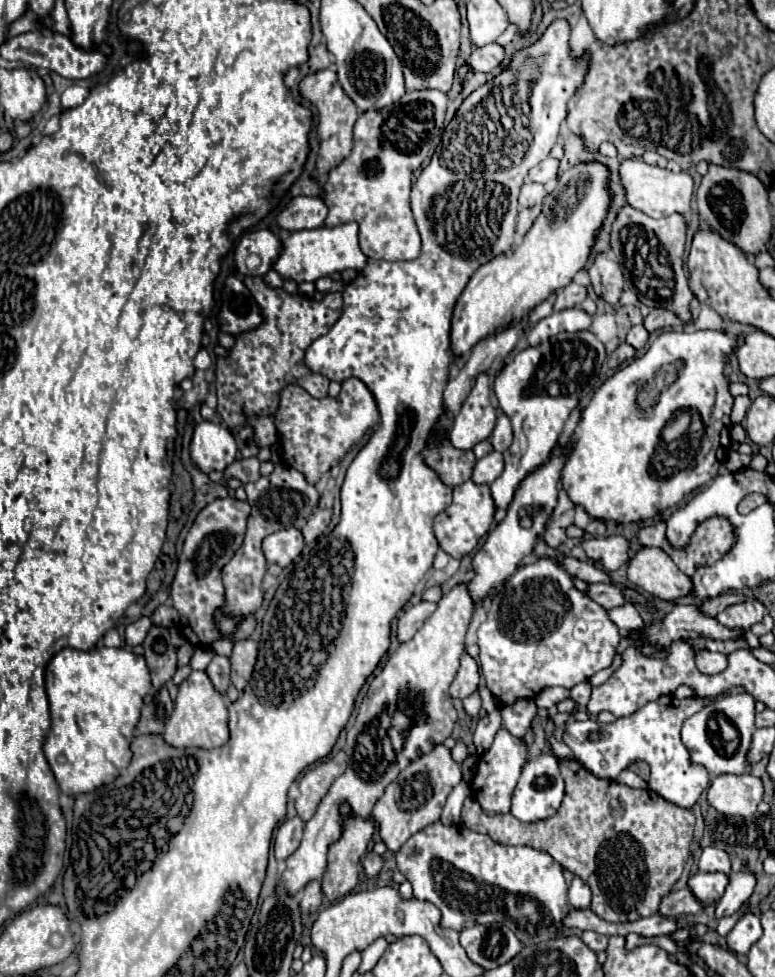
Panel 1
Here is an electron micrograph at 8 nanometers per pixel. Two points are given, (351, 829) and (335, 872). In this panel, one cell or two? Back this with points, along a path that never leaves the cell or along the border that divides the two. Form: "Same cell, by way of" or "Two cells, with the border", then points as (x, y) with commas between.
Same cell, by way of (346, 851)

